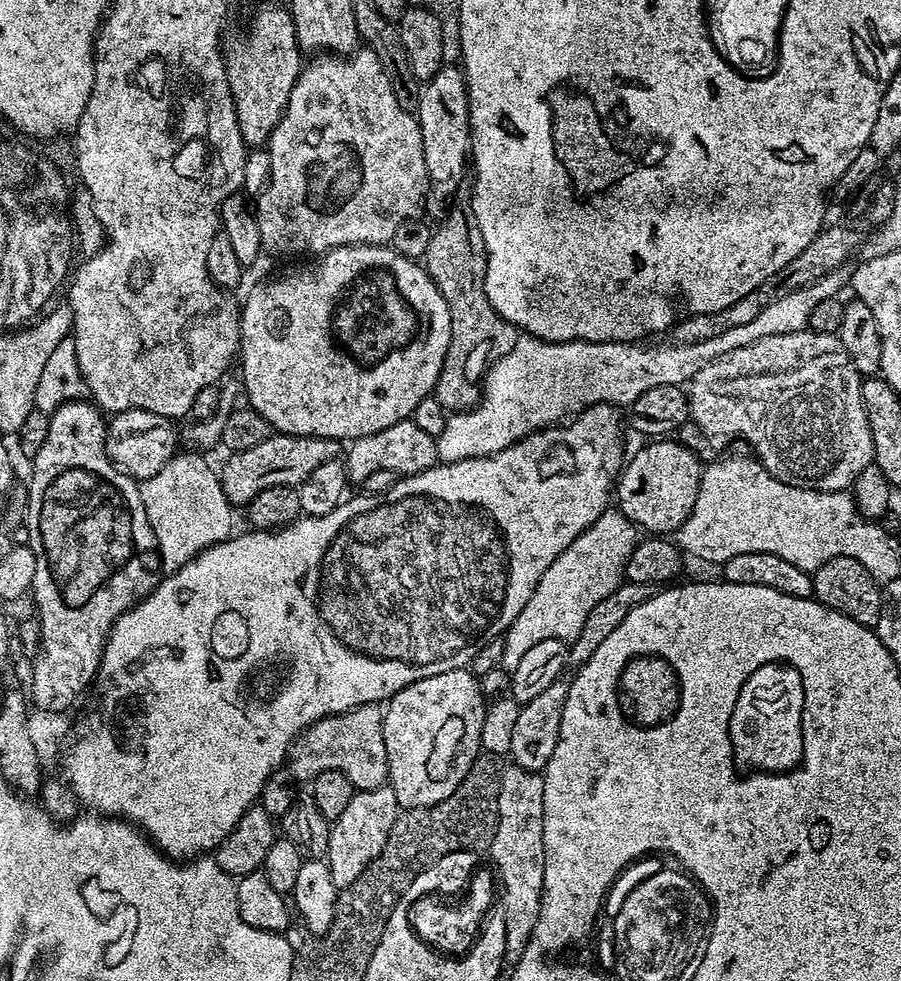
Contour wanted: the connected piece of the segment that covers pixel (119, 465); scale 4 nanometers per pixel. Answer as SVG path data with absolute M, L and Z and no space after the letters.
M131 408L125 412L115 413L107 421L104 429L104 449L106 454L120 472L126 473L127 476L131 476L137 482L146 481L154 474L158 474L158 470L162 470L162 466L166 466L172 461L173 456L177 455L176 438L178 442L178 428L176 430L172 424L175 423L169 417L159 416L150 410Z

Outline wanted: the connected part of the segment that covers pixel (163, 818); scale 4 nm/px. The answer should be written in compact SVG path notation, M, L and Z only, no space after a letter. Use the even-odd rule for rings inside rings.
M595 404L593 408L585 408L575 419L568 422L573 422L573 424L565 423L563 426L542 428L538 432L531 432L529 436L522 438L514 446L510 446L506 450L502 450L493 456L466 458L465 460L450 462L449 464L437 462L433 468L401 475L399 479L397 479L396 484L390 486L390 490L386 490L385 492L373 492L371 494L363 494L364 496L349 495L338 507L334 510L330 510L330 514L326 514L325 516L304 516L279 530L247 530L248 532L242 533L241 536L239 536L239 534L233 535L220 544L215 544L206 550L202 550L193 560L186 562L186 566L177 568L174 572L167 573L167 575L161 579L160 583L157 584L156 589L152 591L146 599L139 601L135 606L129 608L127 612L121 614L116 620L116 623L112 625L112 630L108 634L108 640L104 643L104 653L100 655L100 668L96 671L96 679L94 681L94 685L99 689L101 700L99 700L98 704L101 705L101 707L95 707L95 715L88 716L88 718L84 720L84 724L80 726L80 741L77 741L76 748L73 748L72 756L69 756L69 775L66 779L66 783L71 788L76 799L85 809L86 807L93 808L93 810L96 811L93 813L99 814L101 817L119 818L137 825L140 831L143 832L169 860L187 862L193 858L199 858L211 853L227 838L230 834L230 830L234 830L234 826L238 826L242 814L246 814L246 810L253 807L253 805L259 801L262 786L270 778L270 774L274 774L277 768L281 767L281 765L287 761L288 748L295 742L296 737L299 736L300 733L305 732L311 724L327 716L336 716L340 712L348 712L351 708L357 708L363 704L380 704L381 702L387 702L391 700L394 694L398 694L398 690L402 690L422 678L430 678L434 674L446 674L446 670L454 670L455 668L468 668L473 658L478 654L478 650L482 650L482 646L486 646L486 642L503 637L509 626L514 622L514 618L518 618L522 606L526 606L530 594L534 594L534 590L538 586L542 574L550 566L550 562L554 562L554 558L558 558L558 554L562 554L562 550L566 550L602 515L602 513L608 511L610 501L614 496L614 485L626 463L626 452L624 456L624 436L620 433L620 416L616 412L619 411L617 411L613 405ZM328 534L332 534L334 540L336 540L336 554L334 554L334 556L328 556L328 562L338 560L336 564L340 564L342 570L312 570L312 560L316 562L318 548L324 544L324 540L328 538Z

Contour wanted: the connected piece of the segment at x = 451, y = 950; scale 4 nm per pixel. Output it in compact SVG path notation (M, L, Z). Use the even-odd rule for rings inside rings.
M477 869L472 875L461 897L463 903L460 906L440 904L441 901L433 895L411 901L407 909L412 928L418 933L421 940L429 944L429 947L455 956L464 955L471 948L476 937L479 936L480 927L484 923L485 917L494 904L492 901L494 898L493 888L496 887L496 882L493 873L489 869L488 871L482 869Z

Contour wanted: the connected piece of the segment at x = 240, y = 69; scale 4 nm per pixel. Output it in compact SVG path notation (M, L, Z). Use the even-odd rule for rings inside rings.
M276 4L262 5L253 14L248 33L234 37L229 44L227 41L223 53L234 110L238 114L238 130L249 149L265 147L290 102L290 90L294 90L302 67L302 49L291 11Z

